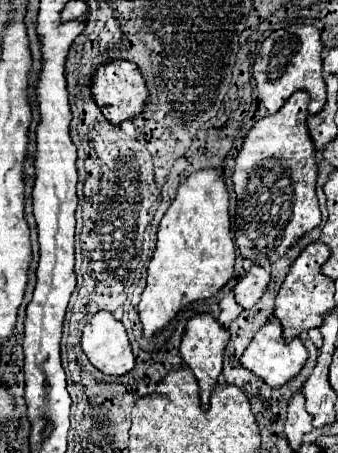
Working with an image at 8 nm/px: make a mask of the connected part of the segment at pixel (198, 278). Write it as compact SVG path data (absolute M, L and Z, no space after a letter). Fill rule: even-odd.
M205 168L189 174L177 188L177 196L165 212L153 258L147 268L147 288L139 302L139 318L145 336L163 330L189 302L209 298L231 276L235 264L235 240L229 218L229 192L223 170Z

